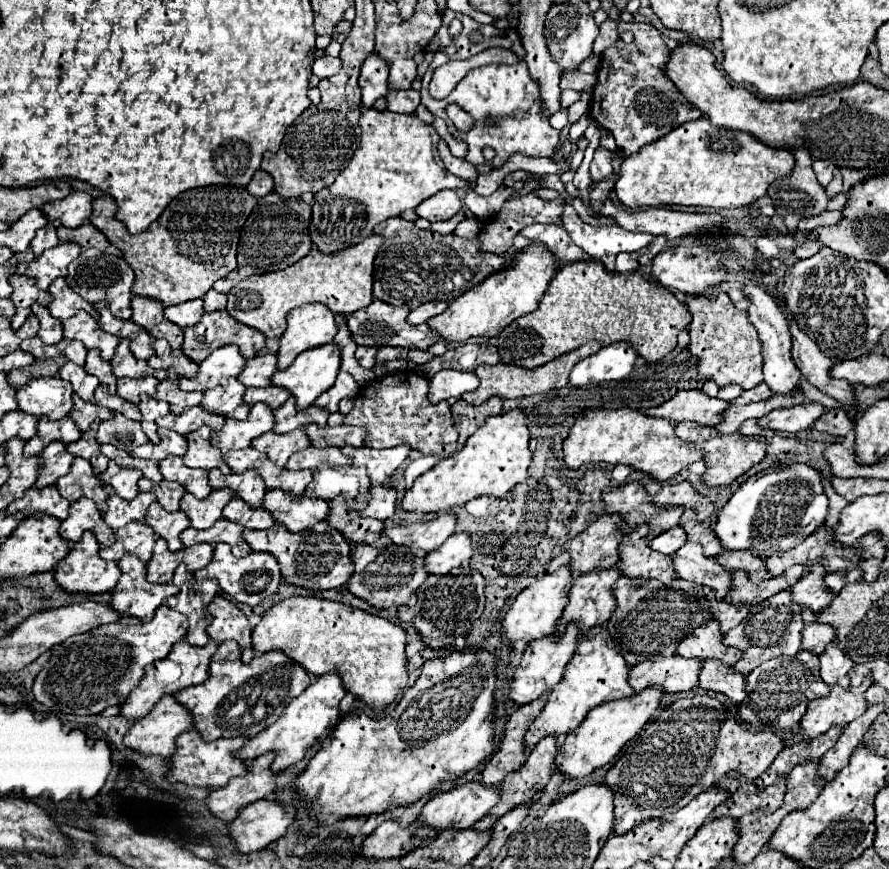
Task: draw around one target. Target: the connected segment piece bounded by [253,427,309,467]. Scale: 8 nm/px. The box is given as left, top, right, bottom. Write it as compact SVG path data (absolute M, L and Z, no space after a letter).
M305 427L295 429L291 433L263 433L261 437L253 439L253 447L277 461L279 467L285 467L287 459L305 447L309 447L309 437L305 433Z

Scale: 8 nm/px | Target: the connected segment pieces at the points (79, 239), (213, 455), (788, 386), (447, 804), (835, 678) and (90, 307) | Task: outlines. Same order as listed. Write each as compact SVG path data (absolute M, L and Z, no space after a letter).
M85 223L85 225L77 227L77 229L59 227L59 229L57 229L57 237L59 237L61 241L65 241L65 243L67 243L67 241L73 241L73 243L85 247L85 249L95 247L95 249L109 251L109 253L115 253L115 251L117 251L117 249L105 239L105 235L95 229L93 223Z
M207 425L189 433L187 441L189 441L189 451L183 457L185 465L199 467L199 469L205 469L205 471L209 471L213 467L219 467L221 473L225 473L225 475L231 473L231 469L225 463L221 451L211 445L211 429Z
M743 285L743 293L745 297L751 297L751 307L747 309L749 313L749 321L757 327L757 333L759 333L759 339L761 339L761 345L763 345L763 375L765 375L765 383L769 385L769 389L773 393L791 393L797 389L799 385L799 377L801 373L795 369L795 363L791 359L791 337L789 337L789 325L787 325L787 319L785 315L781 313L779 305L775 303L775 299L761 291L757 285Z
M469 781L461 787L453 787L449 791L441 791L437 795L433 795L427 805L421 811L421 817L427 825L435 827L435 829L465 829L471 827L473 823L477 823L481 817L485 817L489 813L489 809L493 805L497 805L499 801L499 787L497 785L485 785L481 781Z
M837 641L829 643L827 649L819 655L821 659L821 679L827 685L849 685L849 671L853 669L853 661L849 661L849 657L845 657L845 653L841 653Z
M55 279L49 287L51 295L53 295L53 303L49 305L49 311L53 317L57 319L67 319L73 317L79 309L85 309L87 313L91 313L93 317L97 317L97 309L93 303L85 301L83 297L77 297L77 293L73 293L73 289L69 289L65 279Z

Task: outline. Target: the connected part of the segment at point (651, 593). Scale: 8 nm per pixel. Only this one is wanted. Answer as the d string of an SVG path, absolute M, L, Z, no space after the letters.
M623 575L613 585L613 593L617 599L617 609L611 617L609 631L615 639L617 651L631 667L659 655L675 655L677 645L697 625L709 623L713 619L705 587L693 585L691 581L675 579L671 585L661 585L661 581L645 581L637 585L635 579Z

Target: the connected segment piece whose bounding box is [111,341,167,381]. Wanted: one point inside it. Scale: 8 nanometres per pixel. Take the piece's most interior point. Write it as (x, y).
(124, 364)

